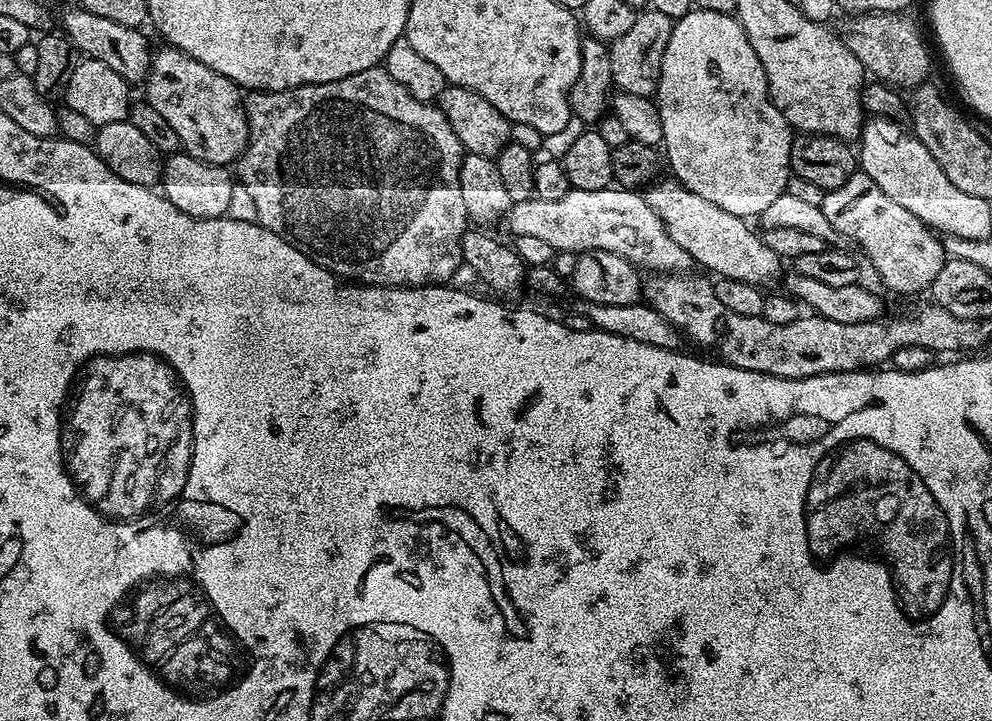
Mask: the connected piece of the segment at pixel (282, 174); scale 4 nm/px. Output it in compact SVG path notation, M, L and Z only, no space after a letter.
M377 66L362 70L358 74L350 74L346 78L338 78L334 82L326 82L325 84L307 84L306 86L298 86L290 90L278 90L277 92L249 91L244 96L244 113L248 119L248 144L244 147L244 152L240 155L238 161L238 169L240 168L238 183L244 186L247 193L254 198L254 203L257 207L257 221L263 228L270 230L274 234L278 234L278 238L282 238L287 244L294 246L302 254L306 254L306 258L318 262L326 270L330 270L334 275L348 282L359 282L363 285L377 284L379 288L423 288L425 286L440 286L445 282L451 281L454 270L458 270L458 266L462 262L460 257L460 239L463 237L464 232L470 228L470 221L466 214L466 205L464 205L462 199L462 186L458 186L460 164L464 161L466 153L463 144L461 144L458 138L458 134L454 134L454 130L450 126L448 119L445 118L435 103L414 98L410 94L410 90L406 90L406 86L398 86L398 82L394 82L394 78L390 78L390 74L383 66Z

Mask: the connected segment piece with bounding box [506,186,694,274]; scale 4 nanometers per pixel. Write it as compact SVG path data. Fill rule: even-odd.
M609 186L602 190L578 190L569 188L562 198L553 200L531 199L512 205L506 217L513 237L527 234L539 238L556 252L589 252L590 250L610 250L641 270L652 274L666 272L686 272L694 262L666 230L662 218L644 201L639 191L619 186Z

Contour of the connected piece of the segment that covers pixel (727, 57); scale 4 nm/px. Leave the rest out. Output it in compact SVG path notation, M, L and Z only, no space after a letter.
M696 8L673 23L670 42L666 42L666 50L662 58L660 81L654 93L654 103L662 122L662 134L664 135L662 148L666 153L667 167L669 164L672 167L671 175L679 180L686 190L698 194L698 198L704 198L706 202L712 202L714 206L722 206L722 210L730 210L730 214L735 216L758 218L764 213L766 206L775 202L778 194L788 191L790 146L794 139L794 132L788 127L783 114L772 105L772 100L768 97L768 83L766 74L762 70L762 62L758 62L758 54L754 54L754 46L750 46L750 38L746 38L735 15Z

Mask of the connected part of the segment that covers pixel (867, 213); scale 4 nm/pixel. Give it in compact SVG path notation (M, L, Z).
M859 170L852 172L842 186L824 193L820 209L841 238L864 251L865 258L890 291L912 296L931 289L946 259L943 241L927 224L914 218L910 210L898 206L894 198L886 198L874 178Z

